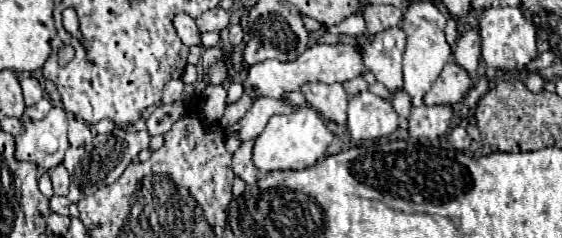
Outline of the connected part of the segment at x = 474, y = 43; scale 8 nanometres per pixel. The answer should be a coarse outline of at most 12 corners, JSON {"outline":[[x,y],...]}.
{"outline":[[479,29],[459,37],[453,57],[469,73],[481,59]]}

